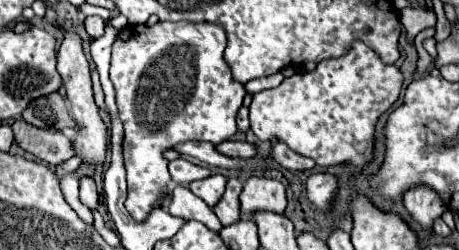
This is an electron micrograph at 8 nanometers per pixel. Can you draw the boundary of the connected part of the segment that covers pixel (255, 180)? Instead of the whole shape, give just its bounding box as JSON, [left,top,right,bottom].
[241,177,287,219]

